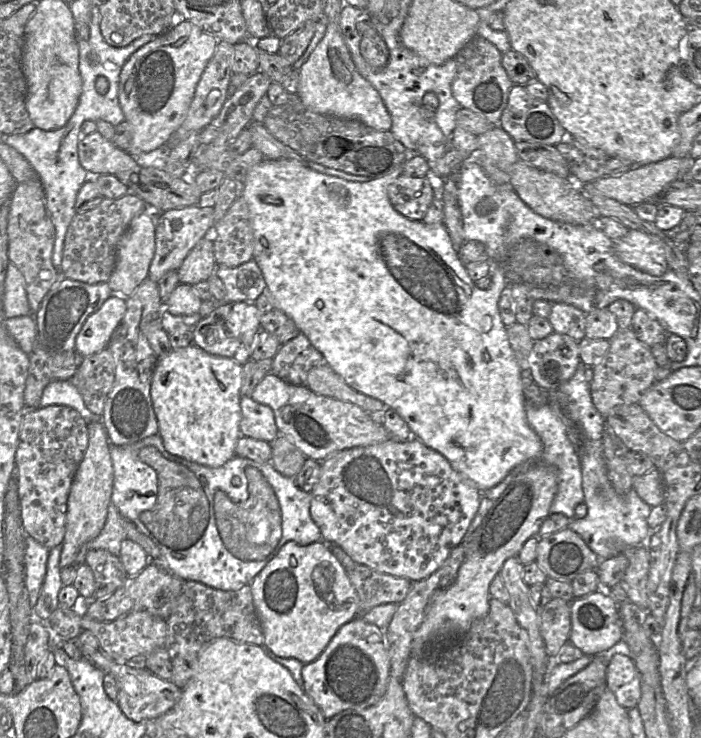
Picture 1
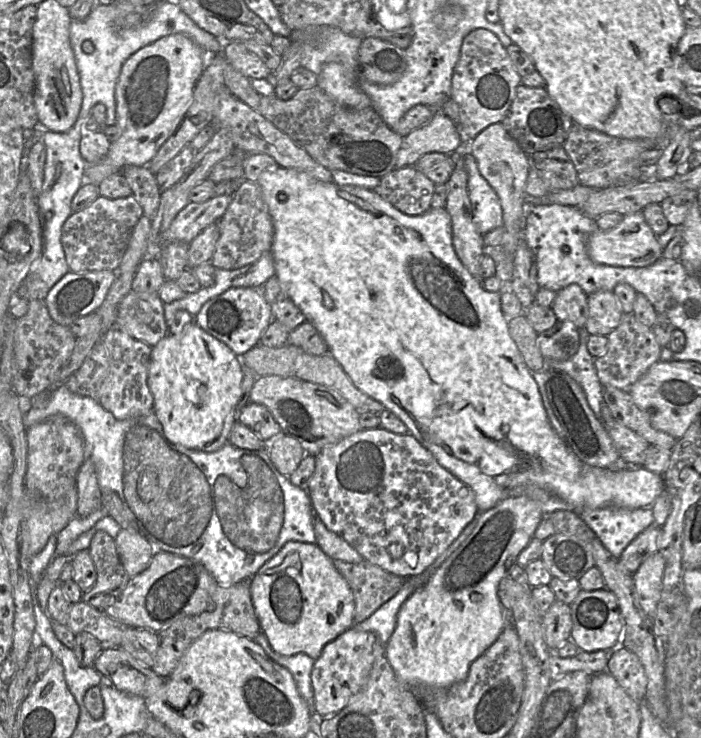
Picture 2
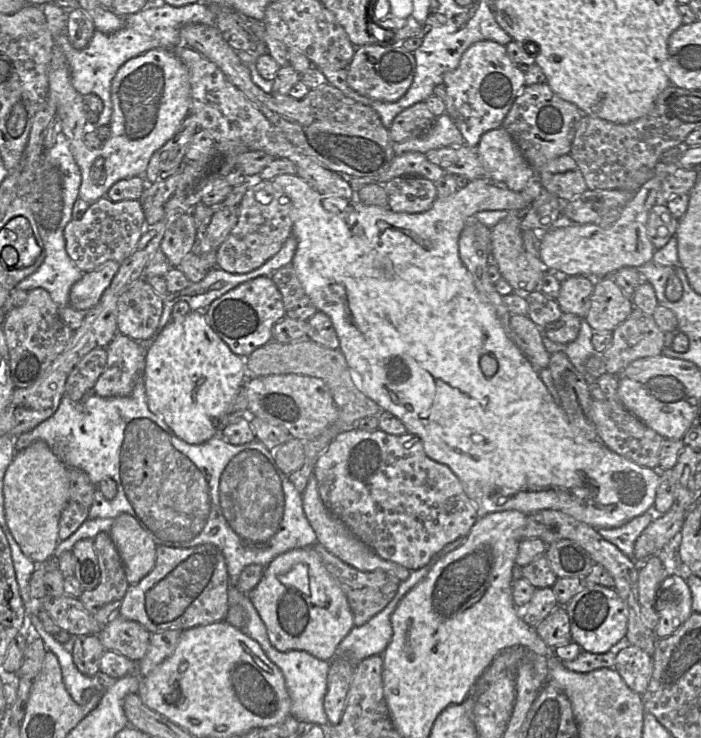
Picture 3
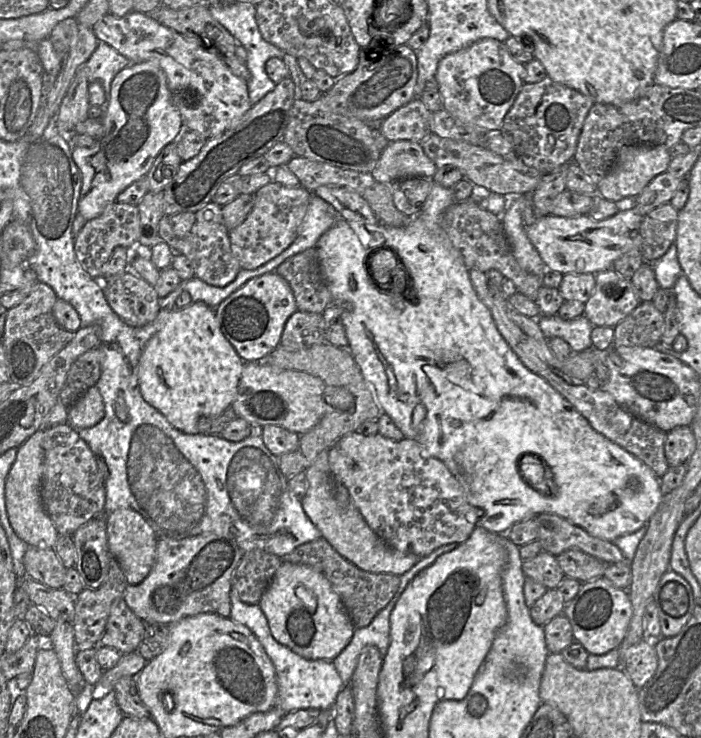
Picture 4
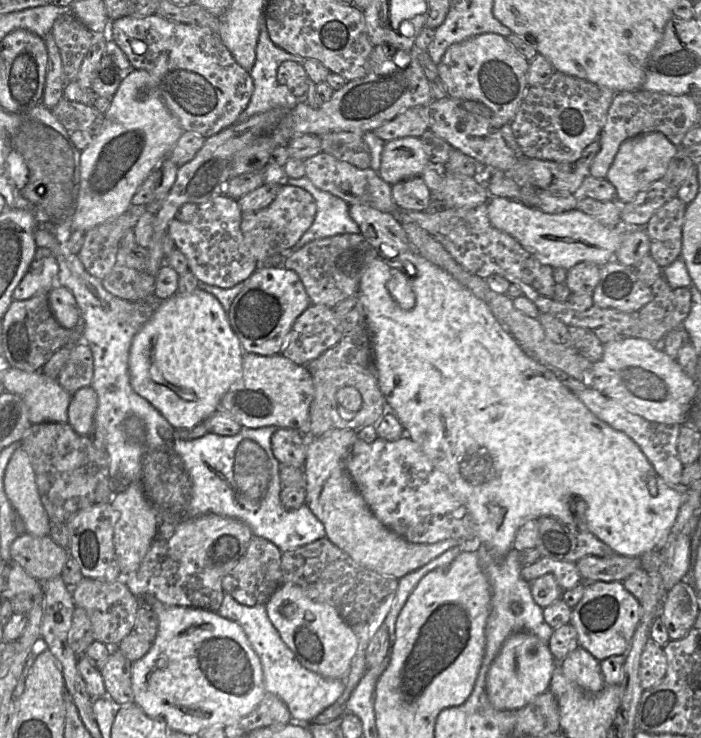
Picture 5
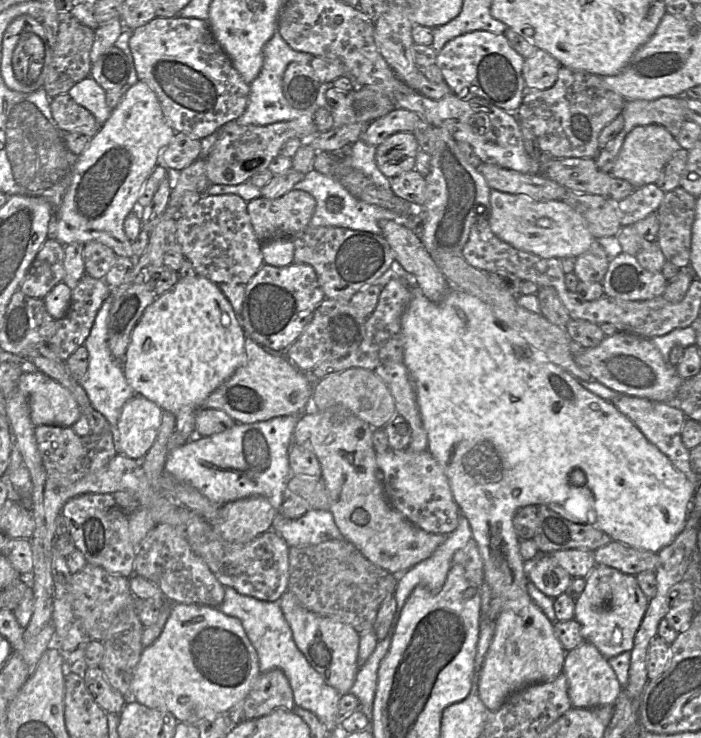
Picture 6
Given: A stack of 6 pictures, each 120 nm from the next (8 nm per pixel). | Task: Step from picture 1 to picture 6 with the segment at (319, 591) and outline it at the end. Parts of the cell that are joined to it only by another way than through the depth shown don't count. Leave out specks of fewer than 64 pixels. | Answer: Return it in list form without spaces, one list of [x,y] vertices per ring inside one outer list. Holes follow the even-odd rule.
[[[286,591],[279,600],[280,607],[288,622],[295,644],[310,665],[322,675],[326,683],[340,695],[351,693],[358,671],[358,652],[361,635],[350,625],[334,618],[321,616],[303,607],[296,596]]]

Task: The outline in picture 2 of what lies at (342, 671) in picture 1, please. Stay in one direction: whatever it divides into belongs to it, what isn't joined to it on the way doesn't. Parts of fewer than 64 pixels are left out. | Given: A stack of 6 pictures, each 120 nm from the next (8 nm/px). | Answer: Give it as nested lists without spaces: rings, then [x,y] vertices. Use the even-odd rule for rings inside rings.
[[[353,627],[327,643],[311,672],[314,708],[318,719],[332,718],[347,706],[350,699],[366,685],[374,662],[383,655],[385,644],[378,634]]]

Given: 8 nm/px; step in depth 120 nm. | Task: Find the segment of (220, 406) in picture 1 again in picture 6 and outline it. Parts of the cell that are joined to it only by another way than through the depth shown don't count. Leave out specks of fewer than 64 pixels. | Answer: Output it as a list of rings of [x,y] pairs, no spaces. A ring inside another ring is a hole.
[[[196,275],[179,278],[168,292],[158,296],[143,312],[134,327],[123,362],[125,378],[136,395],[156,403],[176,417],[176,431],[185,438],[195,437],[196,413],[207,397],[223,385],[246,362],[246,334],[239,317],[217,283]]]

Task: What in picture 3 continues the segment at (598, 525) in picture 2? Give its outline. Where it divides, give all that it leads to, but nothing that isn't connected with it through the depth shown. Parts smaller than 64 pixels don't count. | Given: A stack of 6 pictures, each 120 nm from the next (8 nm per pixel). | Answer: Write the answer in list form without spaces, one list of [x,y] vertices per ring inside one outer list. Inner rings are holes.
[[[648,511],[620,527],[600,528],[597,531],[606,541],[615,545],[624,555],[632,559],[637,538],[654,518],[655,513]]]

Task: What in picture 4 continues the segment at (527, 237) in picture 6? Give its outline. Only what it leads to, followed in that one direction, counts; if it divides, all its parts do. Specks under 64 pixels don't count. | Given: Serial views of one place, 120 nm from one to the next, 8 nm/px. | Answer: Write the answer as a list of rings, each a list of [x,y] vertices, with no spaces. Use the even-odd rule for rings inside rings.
[[[633,208],[619,211],[614,216],[595,221],[588,215],[538,217],[534,224],[525,227],[525,233],[539,253],[547,270],[564,274],[597,274],[610,269],[616,259],[633,248],[642,248],[640,227],[643,216]]]

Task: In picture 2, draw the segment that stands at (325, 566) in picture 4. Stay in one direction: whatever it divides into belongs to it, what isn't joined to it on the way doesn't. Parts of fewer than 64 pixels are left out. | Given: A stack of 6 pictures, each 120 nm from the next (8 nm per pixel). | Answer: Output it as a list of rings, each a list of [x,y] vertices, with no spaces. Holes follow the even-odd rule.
[[[333,560],[346,579],[355,600],[355,623],[361,623],[393,598],[404,586],[405,579],[367,561],[350,563]]]

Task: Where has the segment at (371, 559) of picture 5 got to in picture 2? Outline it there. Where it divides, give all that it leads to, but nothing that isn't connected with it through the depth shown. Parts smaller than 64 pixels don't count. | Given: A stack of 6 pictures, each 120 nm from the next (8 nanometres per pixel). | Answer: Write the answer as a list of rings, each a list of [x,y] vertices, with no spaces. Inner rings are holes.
[[[315,518],[316,544],[332,560],[360,563],[364,558],[341,536],[330,531],[324,523]]]

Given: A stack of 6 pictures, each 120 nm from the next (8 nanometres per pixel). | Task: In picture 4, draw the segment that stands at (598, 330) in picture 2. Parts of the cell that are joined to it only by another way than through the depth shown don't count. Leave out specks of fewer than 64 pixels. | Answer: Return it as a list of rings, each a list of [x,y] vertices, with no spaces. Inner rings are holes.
[[[613,267],[595,274],[594,292],[585,304],[584,315],[593,326],[615,327],[642,302],[637,296],[631,280],[618,274]]]

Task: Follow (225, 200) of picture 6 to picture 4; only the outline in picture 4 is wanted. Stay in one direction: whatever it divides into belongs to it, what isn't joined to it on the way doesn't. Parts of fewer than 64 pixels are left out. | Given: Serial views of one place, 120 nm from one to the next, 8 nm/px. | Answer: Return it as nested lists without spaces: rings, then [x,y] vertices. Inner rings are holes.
[[[210,201],[195,213],[196,220],[183,238],[173,233],[171,216],[164,215],[158,223],[159,240],[166,242],[174,253],[183,254],[189,259],[196,278],[216,287],[227,286],[241,270],[238,260],[232,254],[229,230],[224,225],[221,211],[222,206]]]

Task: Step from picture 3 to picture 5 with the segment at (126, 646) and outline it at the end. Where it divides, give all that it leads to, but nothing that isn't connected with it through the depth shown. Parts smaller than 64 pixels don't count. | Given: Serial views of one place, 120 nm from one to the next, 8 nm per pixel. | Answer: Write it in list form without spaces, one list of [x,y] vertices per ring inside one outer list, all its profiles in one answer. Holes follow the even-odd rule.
[[[83,577],[80,583],[72,589],[72,597],[76,607],[86,611],[92,624],[95,641],[109,647],[117,647],[134,631],[141,601],[130,592],[124,579],[106,582]]]

